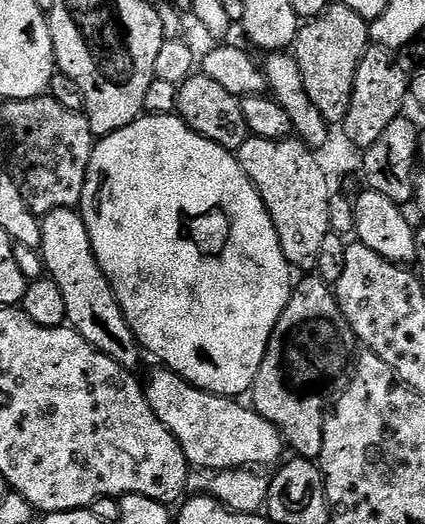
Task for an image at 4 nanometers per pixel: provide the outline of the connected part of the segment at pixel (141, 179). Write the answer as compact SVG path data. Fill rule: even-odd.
M143 114L136 121L132 121L132 125L124 125L124 129L111 135L103 135L95 142L94 152L88 161L80 214L88 229L88 237L92 241L98 268L106 274L106 279L122 310L122 316L126 318L126 323L137 339L139 348L143 352L151 351L162 362L159 364L165 370L175 371L181 379L200 388L201 391L227 397L242 397L238 395L244 394L245 391L247 394L254 386L256 373L260 373L260 365L264 361L268 341L290 300L292 268L284 257L284 249L280 245L276 225L272 225L272 217L266 211L260 193L238 164L237 154L208 141L188 126L183 119L178 118L177 114Z

